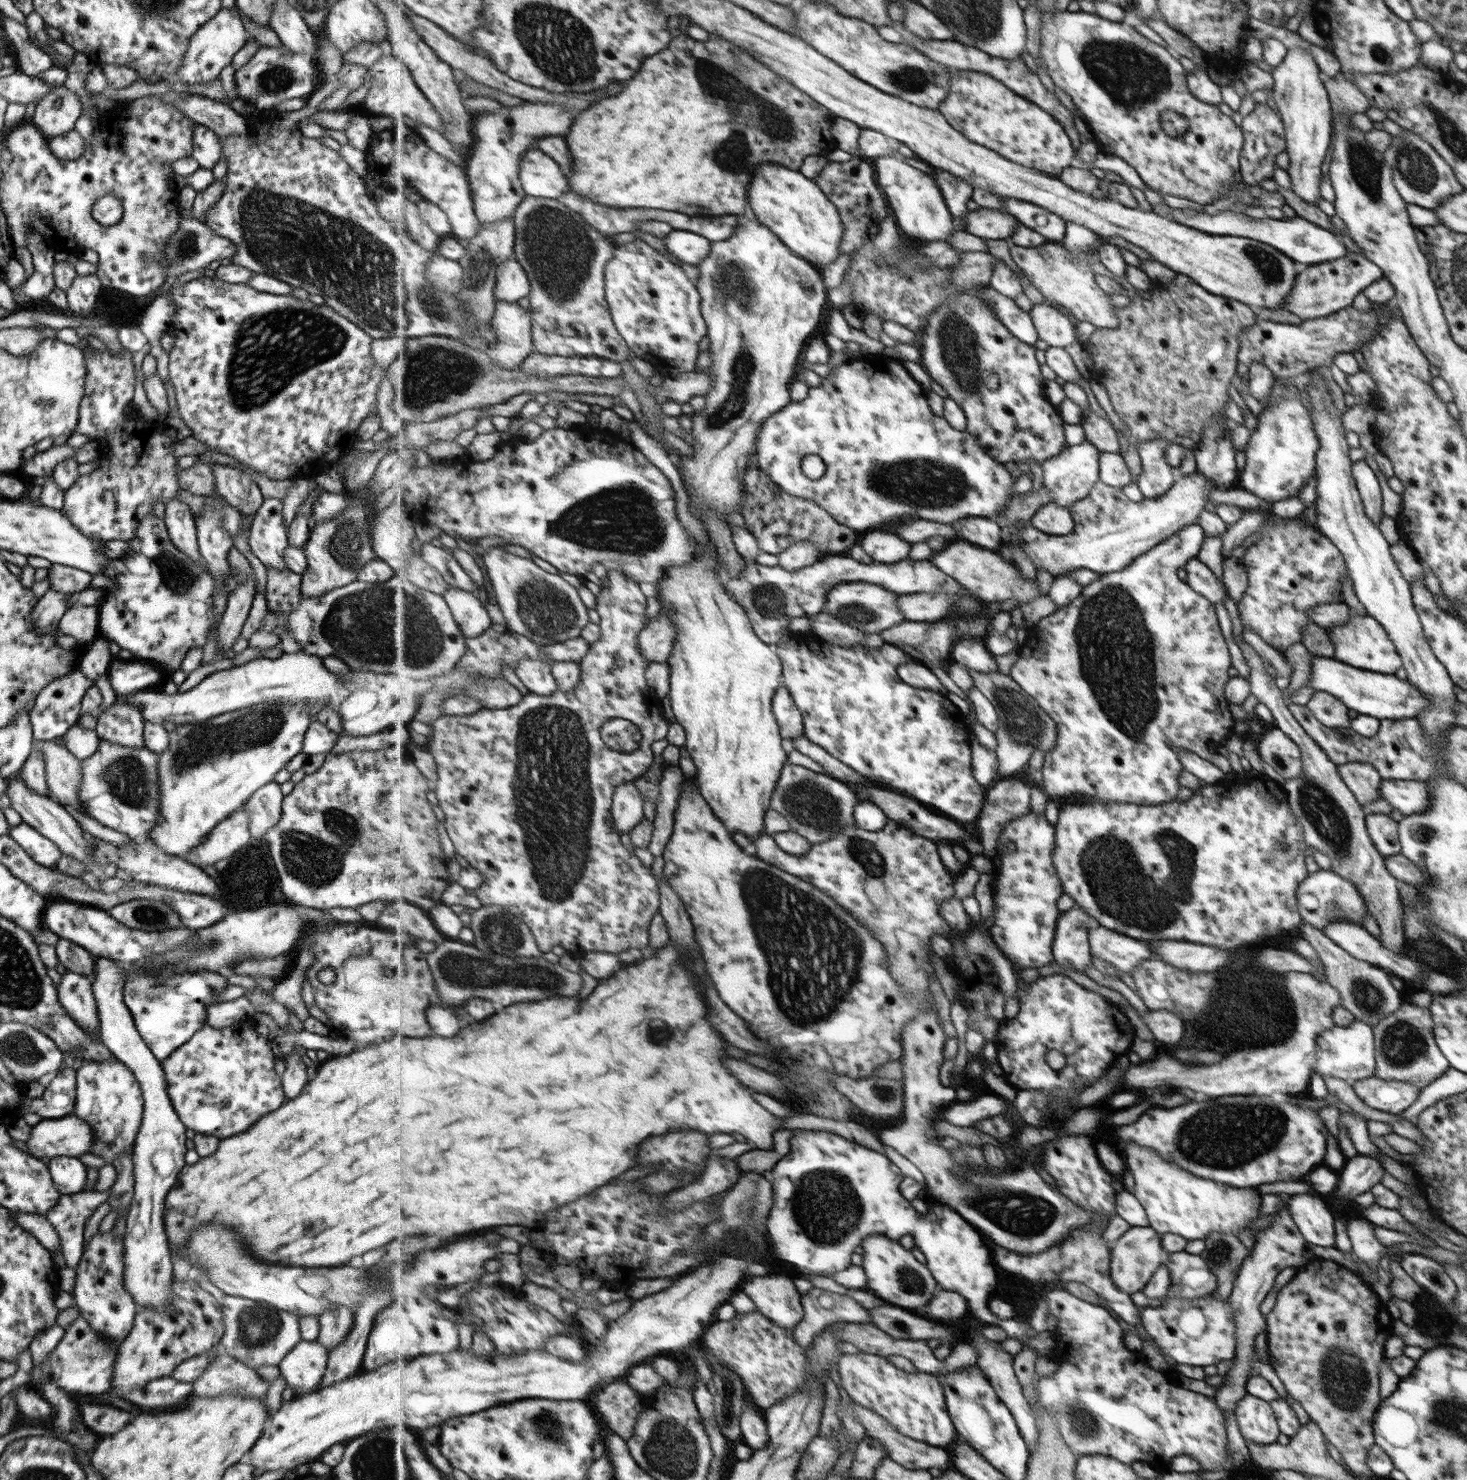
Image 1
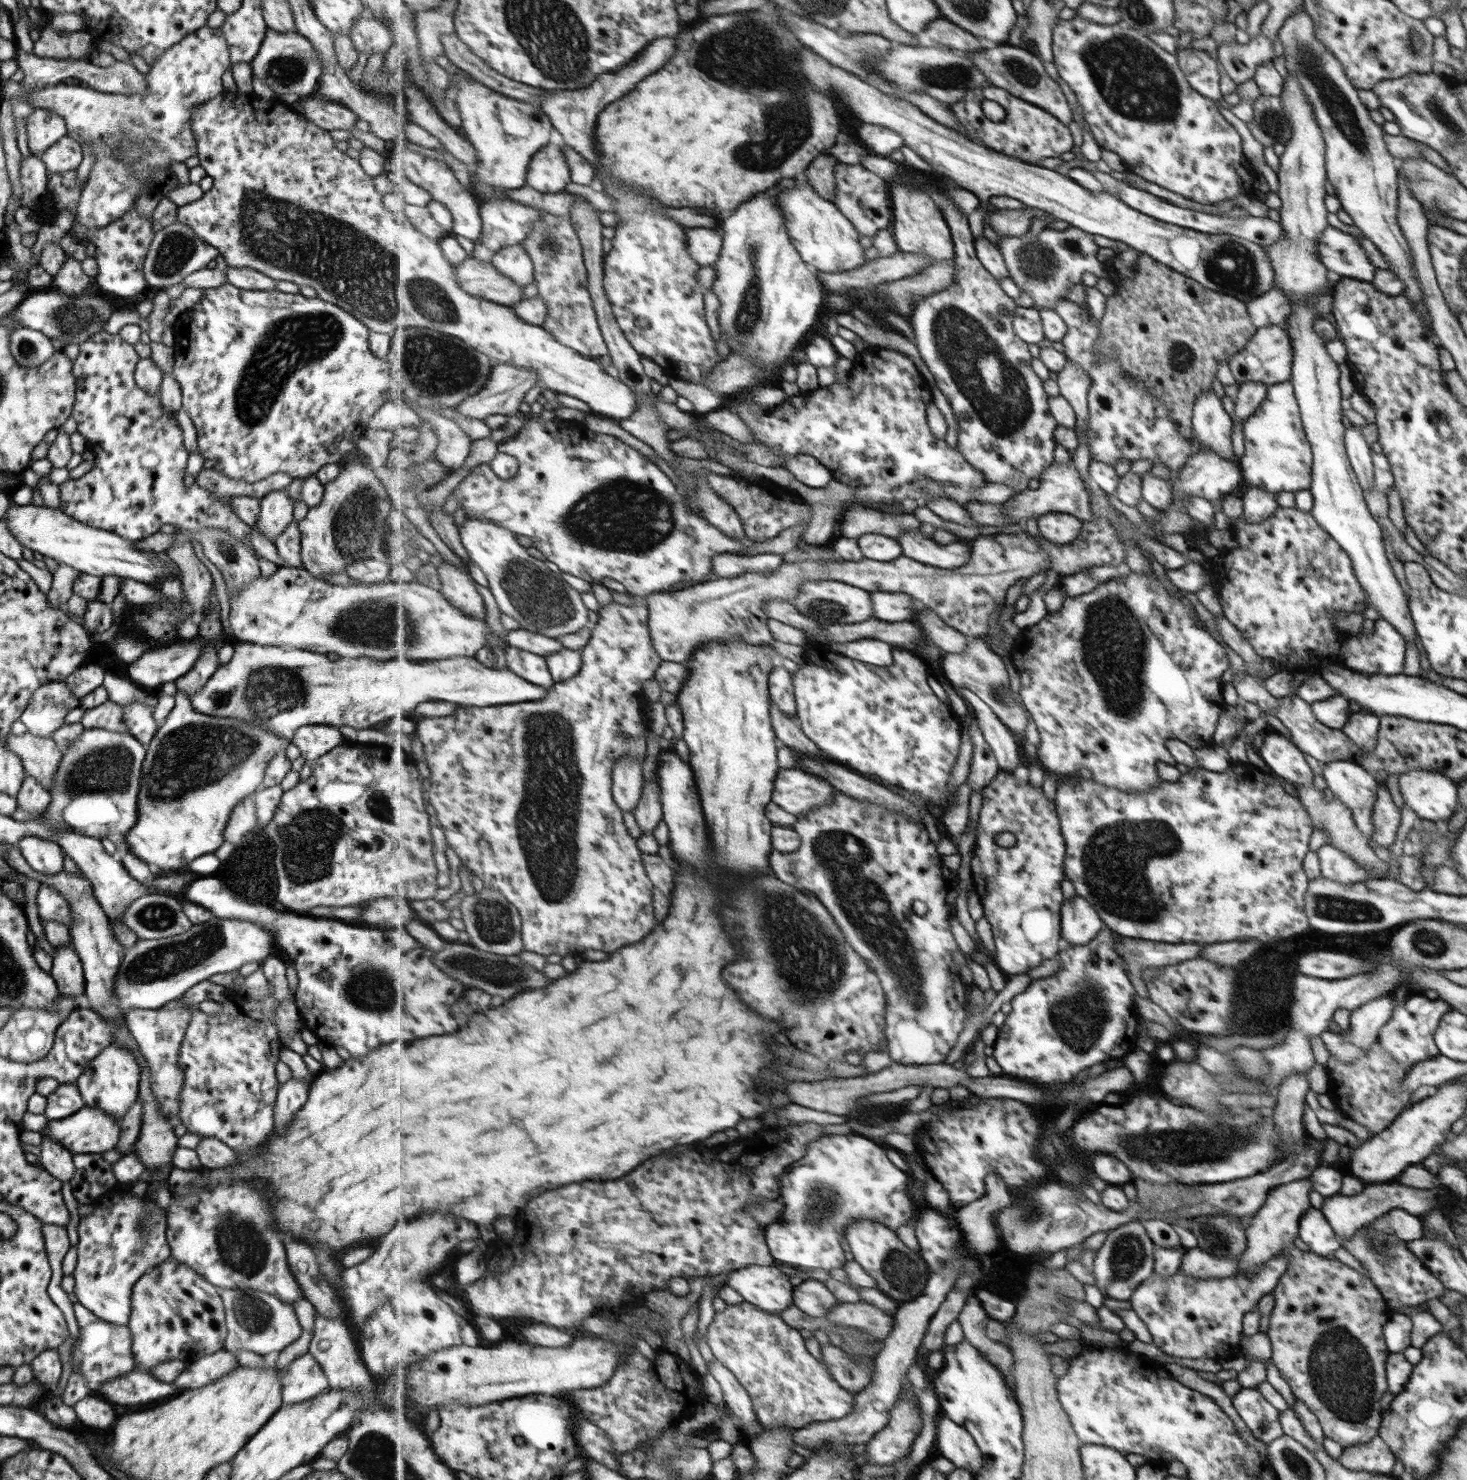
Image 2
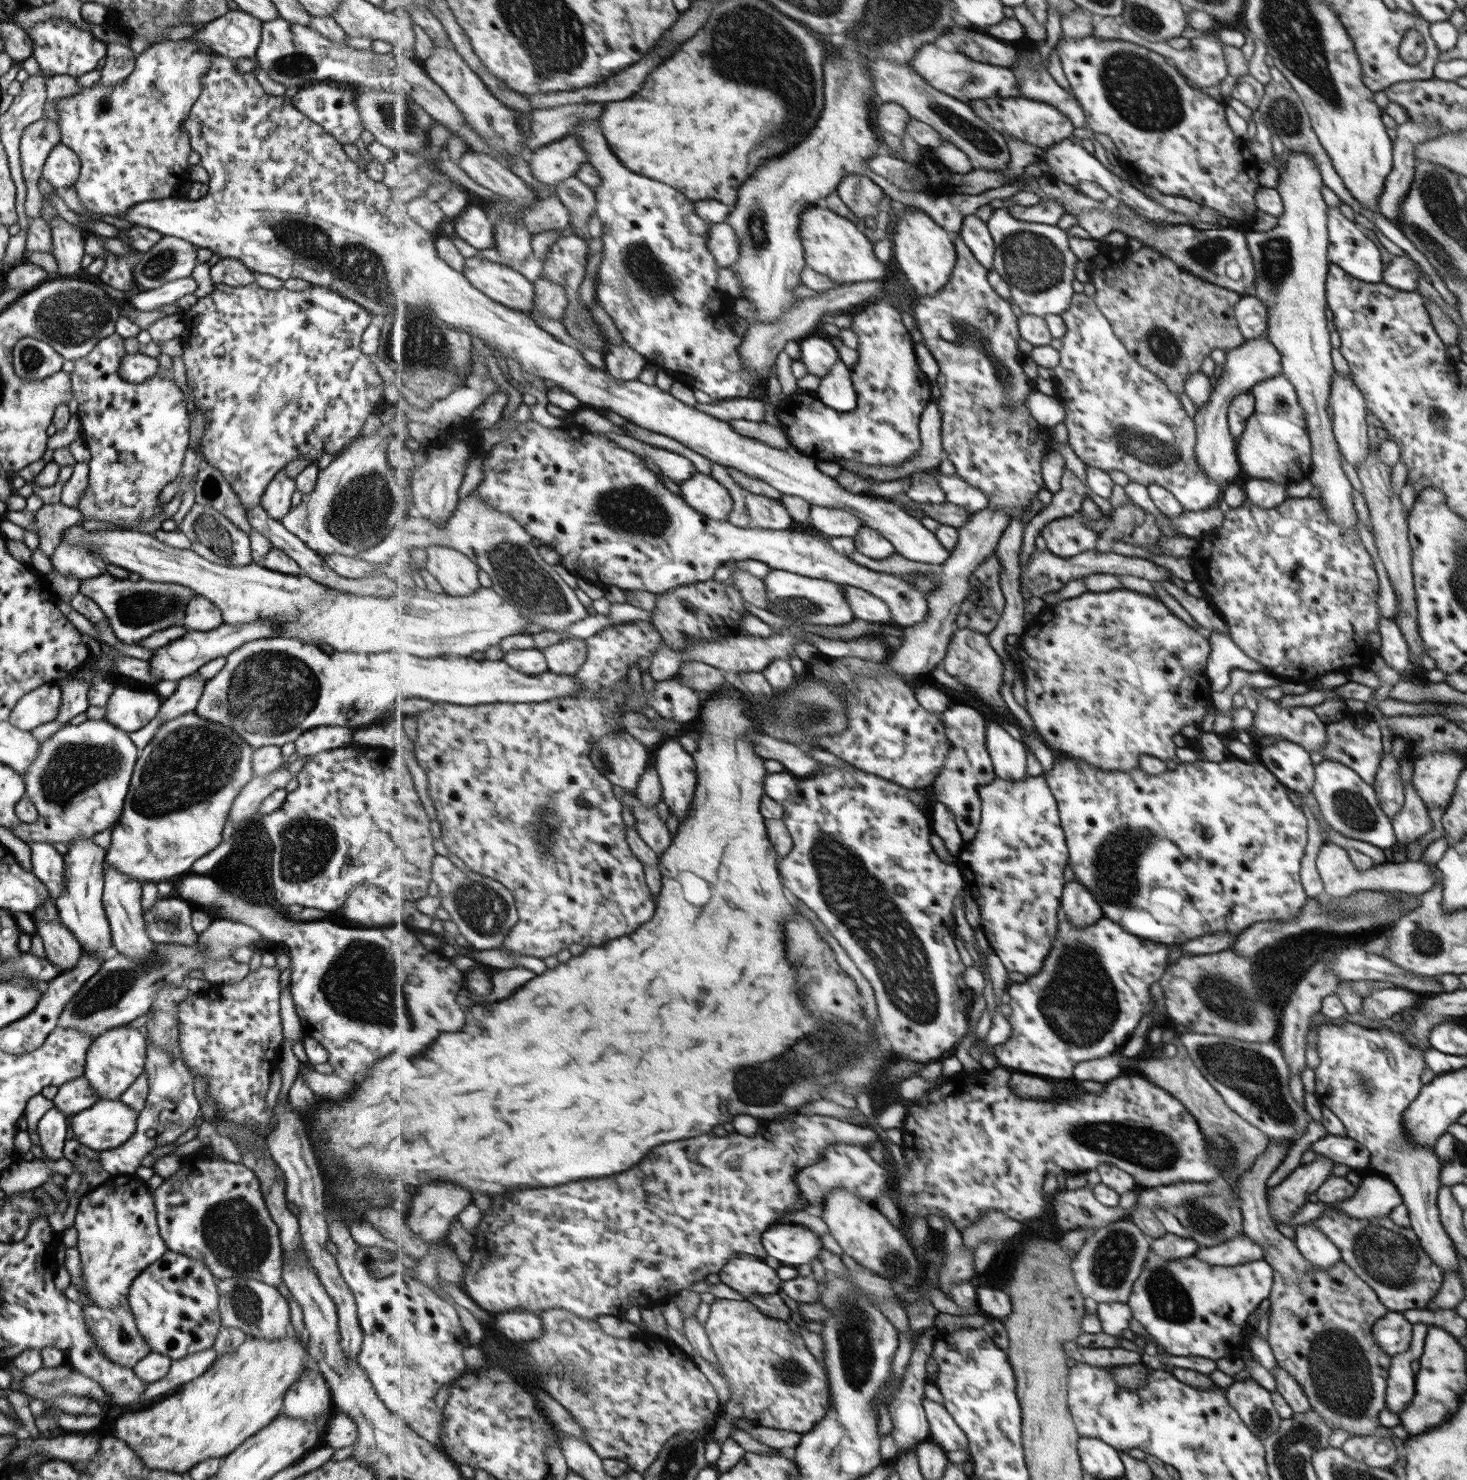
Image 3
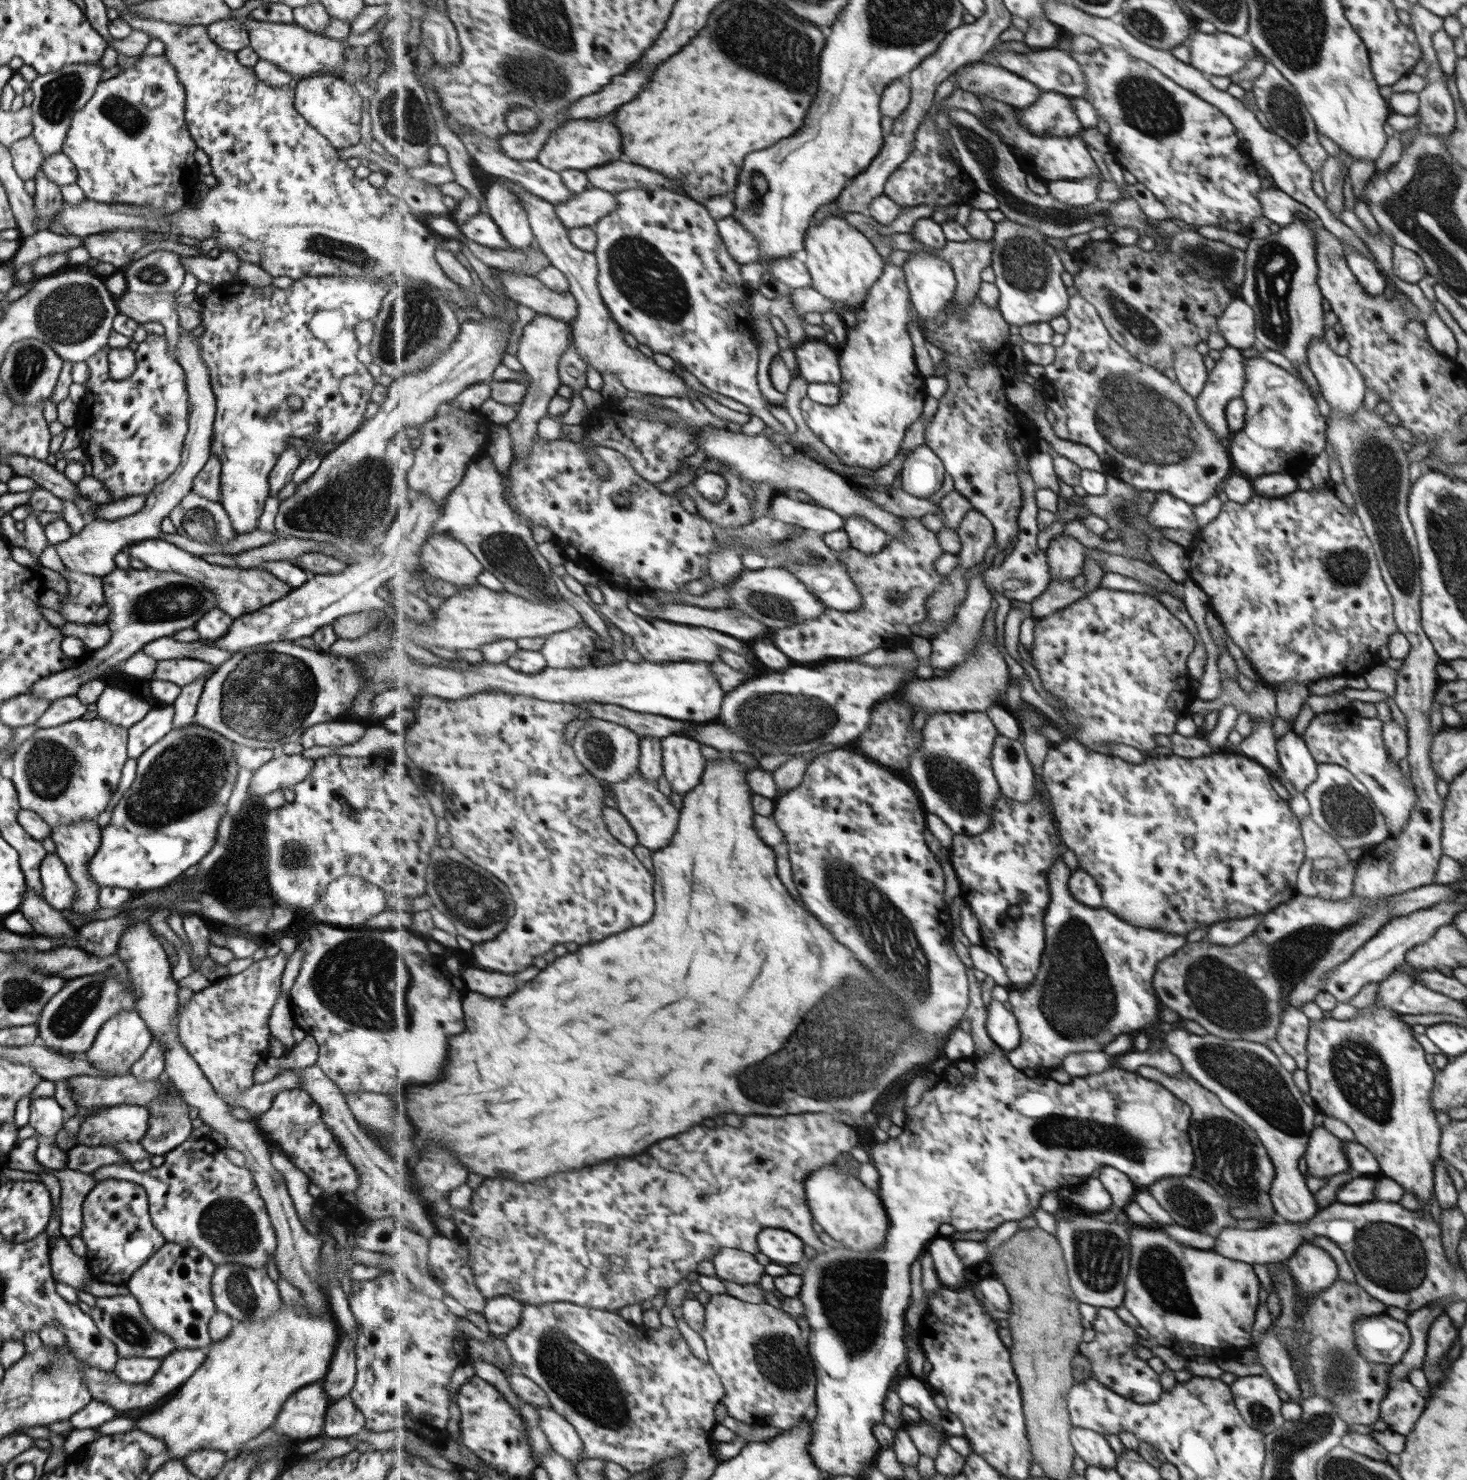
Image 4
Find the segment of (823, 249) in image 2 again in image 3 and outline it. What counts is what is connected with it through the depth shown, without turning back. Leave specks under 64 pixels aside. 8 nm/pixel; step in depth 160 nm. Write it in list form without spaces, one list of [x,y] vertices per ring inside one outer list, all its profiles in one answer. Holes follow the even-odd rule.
[[[823,204],[807,207],[801,217],[800,232],[807,249],[809,267],[830,276],[841,285],[881,281],[887,266],[875,256],[871,240],[851,220],[832,212]]]

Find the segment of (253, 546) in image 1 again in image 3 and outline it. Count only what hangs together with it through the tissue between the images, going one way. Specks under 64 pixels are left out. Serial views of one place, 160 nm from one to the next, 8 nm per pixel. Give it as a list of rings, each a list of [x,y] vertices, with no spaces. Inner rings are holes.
[[[282,470],[277,471],[260,496],[259,504],[267,516],[275,521],[281,521],[284,514],[289,512],[289,499],[294,491],[294,480],[285,477]]]

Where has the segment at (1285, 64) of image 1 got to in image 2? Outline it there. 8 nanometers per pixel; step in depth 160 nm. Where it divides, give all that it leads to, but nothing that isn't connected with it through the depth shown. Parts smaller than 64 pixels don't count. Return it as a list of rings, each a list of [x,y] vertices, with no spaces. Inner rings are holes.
[[[1285,76],[1282,90],[1278,96],[1281,100],[1283,113],[1291,125],[1291,136],[1284,144],[1284,150],[1278,156],[1279,166],[1276,172],[1278,182],[1277,196],[1281,204],[1278,208],[1279,222],[1284,230],[1280,240],[1263,246],[1275,272],[1275,288],[1288,298],[1292,311],[1281,324],[1283,332],[1287,332],[1292,342],[1292,363],[1289,382],[1293,385],[1297,397],[1298,408],[1301,411],[1302,428],[1313,452],[1312,476],[1308,491],[1312,496],[1310,515],[1330,534],[1331,538],[1341,546],[1347,557],[1353,562],[1359,585],[1367,594],[1371,608],[1377,611],[1379,619],[1386,620],[1397,629],[1406,642],[1415,642],[1416,630],[1409,618],[1407,600],[1403,596],[1401,586],[1383,554],[1381,530],[1371,518],[1361,489],[1357,486],[1355,474],[1351,472],[1351,464],[1347,462],[1343,448],[1343,424],[1341,424],[1341,408],[1339,408],[1339,386],[1337,376],[1339,370],[1328,352],[1325,352],[1321,338],[1311,330],[1311,322],[1317,318],[1312,308],[1313,294],[1319,294],[1326,287],[1327,269],[1316,255],[1316,242],[1325,230],[1327,210],[1323,208],[1325,196],[1325,171],[1323,170],[1323,132],[1311,112],[1308,98],[1303,94],[1297,78]]]

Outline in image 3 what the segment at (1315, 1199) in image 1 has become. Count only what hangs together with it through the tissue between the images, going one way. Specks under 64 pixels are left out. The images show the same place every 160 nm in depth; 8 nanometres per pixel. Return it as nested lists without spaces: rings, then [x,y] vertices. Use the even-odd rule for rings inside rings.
[[[1311,1222],[1295,1225],[1294,1243],[1315,1269],[1327,1270],[1340,1260],[1337,1247]]]

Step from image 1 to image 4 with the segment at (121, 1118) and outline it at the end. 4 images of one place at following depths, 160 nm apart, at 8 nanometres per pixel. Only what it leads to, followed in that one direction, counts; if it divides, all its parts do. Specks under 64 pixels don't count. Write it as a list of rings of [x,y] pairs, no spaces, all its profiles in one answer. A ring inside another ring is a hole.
[[[136,1010],[121,1011],[121,1013],[109,1017],[105,1023],[101,1024],[91,1047],[82,1056],[86,1058],[91,1067],[105,1071],[109,1077],[123,1077],[130,1073],[135,1060],[139,1060],[141,1055],[146,1052],[151,1038],[147,1024],[141,1021]]]

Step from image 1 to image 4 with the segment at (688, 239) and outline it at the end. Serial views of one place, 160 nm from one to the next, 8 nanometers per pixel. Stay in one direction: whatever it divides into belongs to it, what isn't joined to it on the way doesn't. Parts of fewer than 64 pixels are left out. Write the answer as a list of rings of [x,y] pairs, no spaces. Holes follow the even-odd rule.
[[[733,216],[718,220],[718,229],[727,250],[739,264],[749,264],[761,258],[762,250],[756,237]]]

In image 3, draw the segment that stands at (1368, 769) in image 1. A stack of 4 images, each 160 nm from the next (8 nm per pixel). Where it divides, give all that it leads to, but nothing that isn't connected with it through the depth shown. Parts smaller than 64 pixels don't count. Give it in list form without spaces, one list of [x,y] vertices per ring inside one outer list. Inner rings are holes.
[[[1316,758],[1311,792],[1322,817],[1335,832],[1381,849],[1391,847],[1396,842],[1390,819],[1381,811],[1374,788],[1348,766],[1337,761]]]

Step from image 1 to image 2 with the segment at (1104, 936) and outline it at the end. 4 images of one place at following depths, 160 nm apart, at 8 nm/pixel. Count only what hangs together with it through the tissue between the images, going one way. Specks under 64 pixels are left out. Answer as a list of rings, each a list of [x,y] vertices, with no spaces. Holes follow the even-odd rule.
[[[1117,935],[1114,949],[1121,957],[1123,970],[1133,987],[1135,994],[1148,998],[1146,984],[1141,979],[1141,970],[1145,968],[1174,965],[1182,960],[1195,958],[1204,945],[1197,942],[1167,944],[1150,940],[1139,940]]]

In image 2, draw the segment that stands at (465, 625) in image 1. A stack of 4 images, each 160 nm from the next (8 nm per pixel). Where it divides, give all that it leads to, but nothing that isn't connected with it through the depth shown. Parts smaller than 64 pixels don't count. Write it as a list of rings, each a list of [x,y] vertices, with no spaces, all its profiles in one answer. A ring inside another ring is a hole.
[[[442,560],[436,563],[437,571],[440,572],[442,590],[440,591],[457,608],[461,608],[469,616],[479,620],[487,618],[485,600],[479,594],[475,581],[463,568],[455,568]]]

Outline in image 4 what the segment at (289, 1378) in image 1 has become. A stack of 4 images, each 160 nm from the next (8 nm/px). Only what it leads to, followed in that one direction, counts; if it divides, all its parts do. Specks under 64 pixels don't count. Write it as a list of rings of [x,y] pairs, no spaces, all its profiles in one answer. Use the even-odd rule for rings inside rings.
[[[318,1381],[298,1388],[282,1404],[273,1426],[279,1434],[296,1442],[322,1435],[328,1398]]]

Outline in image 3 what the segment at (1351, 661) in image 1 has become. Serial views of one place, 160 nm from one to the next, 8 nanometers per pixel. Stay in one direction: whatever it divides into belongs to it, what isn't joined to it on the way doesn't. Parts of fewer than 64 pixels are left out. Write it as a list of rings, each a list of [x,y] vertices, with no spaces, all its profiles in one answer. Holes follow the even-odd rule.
[[[1383,617],[1378,624],[1378,633],[1381,644],[1376,654],[1399,675],[1405,673],[1409,665],[1409,648],[1398,625],[1393,619]]]

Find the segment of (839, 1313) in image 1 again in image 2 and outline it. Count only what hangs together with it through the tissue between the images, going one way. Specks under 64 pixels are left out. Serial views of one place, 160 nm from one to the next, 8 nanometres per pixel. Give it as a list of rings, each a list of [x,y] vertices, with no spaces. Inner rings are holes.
[[[809,1280],[794,1287],[794,1304],[815,1319],[816,1317],[827,1318],[840,1302],[837,1296],[833,1297],[833,1292],[825,1286],[824,1282]]]

